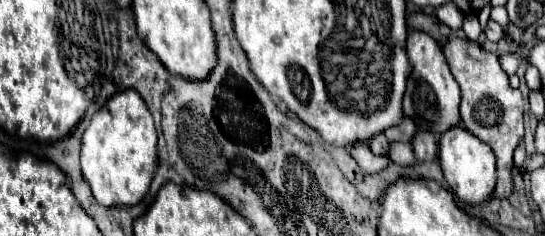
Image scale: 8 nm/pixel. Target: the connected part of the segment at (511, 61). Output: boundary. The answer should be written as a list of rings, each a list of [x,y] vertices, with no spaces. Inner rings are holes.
[[[508,52],[508,54],[500,56],[500,62],[502,62],[502,70],[504,70],[506,74],[516,74],[516,68],[518,68],[518,64],[522,62],[522,58]]]

